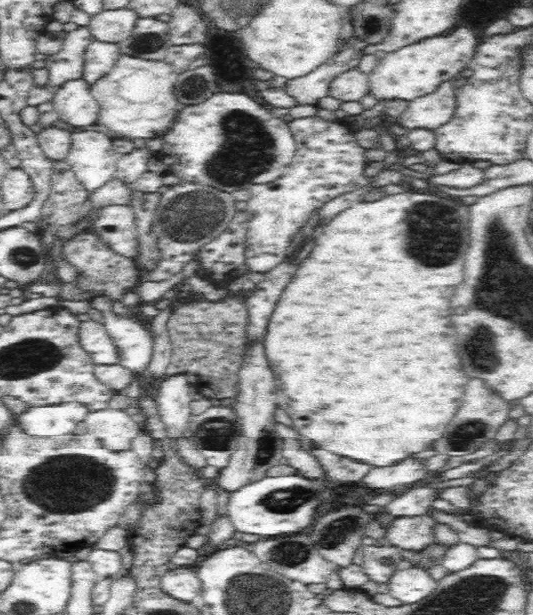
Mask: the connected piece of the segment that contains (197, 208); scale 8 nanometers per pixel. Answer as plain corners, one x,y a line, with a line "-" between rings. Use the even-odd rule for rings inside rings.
177,182
169,188
162,189
158,205
153,210
147,210
151,214
145,214
149,220
149,238
157,240
157,246
161,250
162,258
157,262
157,268
147,271
142,270
140,280
142,282
165,282
174,274
181,272
183,266
191,260
196,260
198,252
209,244
217,236
227,232
229,224
236,216
235,199
231,193
199,186
189,182

